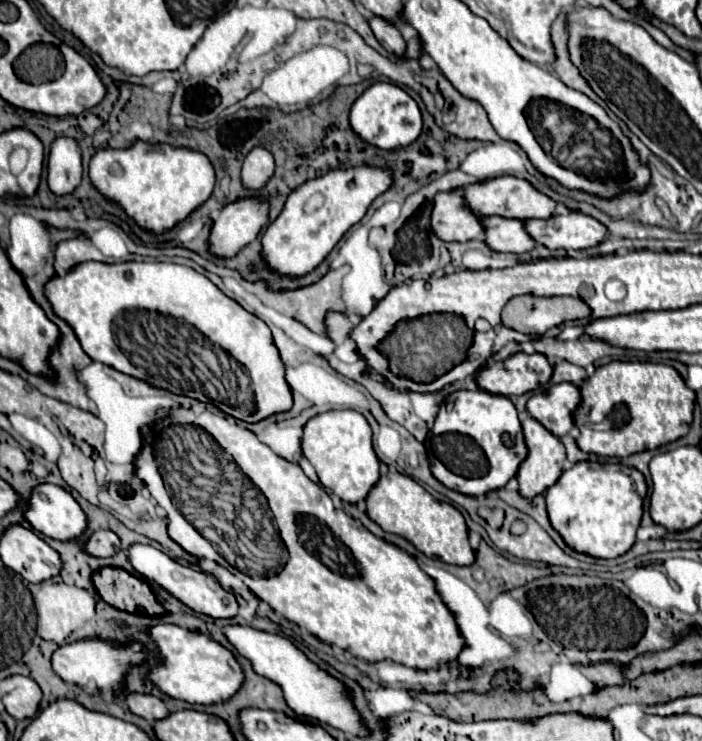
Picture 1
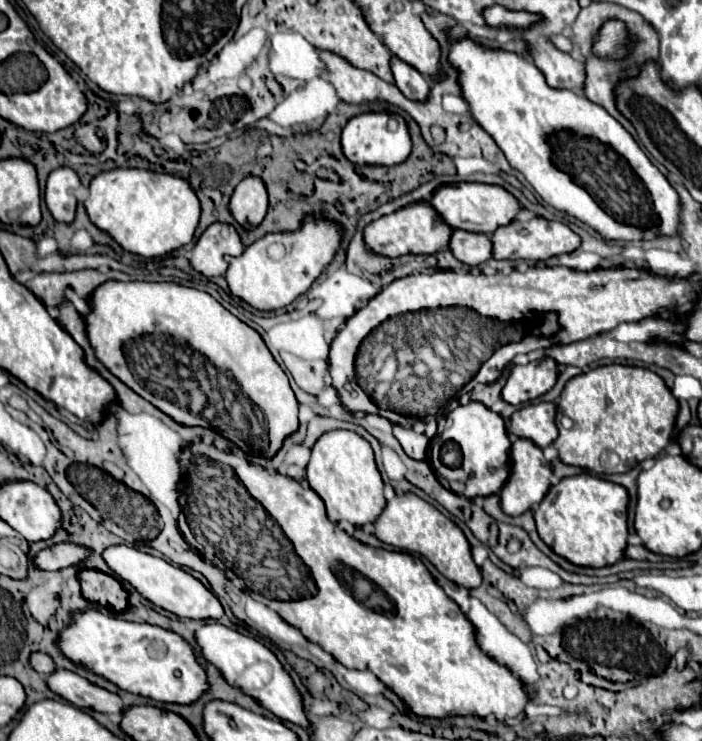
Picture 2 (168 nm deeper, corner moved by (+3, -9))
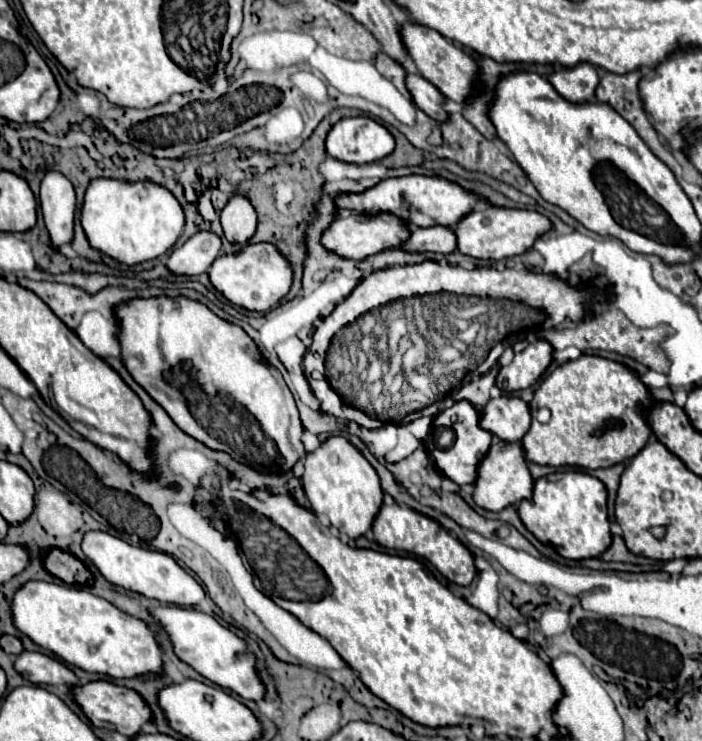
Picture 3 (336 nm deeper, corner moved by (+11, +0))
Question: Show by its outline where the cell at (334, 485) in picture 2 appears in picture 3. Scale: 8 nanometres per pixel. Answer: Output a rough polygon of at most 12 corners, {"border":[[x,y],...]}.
{"border":[[343,436],[305,456],[311,510],[353,540],[383,504],[377,472]]}

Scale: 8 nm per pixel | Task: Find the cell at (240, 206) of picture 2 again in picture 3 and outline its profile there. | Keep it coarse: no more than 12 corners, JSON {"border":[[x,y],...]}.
{"border":[[233,196],[221,210],[223,234],[247,244],[257,228],[255,208]]}

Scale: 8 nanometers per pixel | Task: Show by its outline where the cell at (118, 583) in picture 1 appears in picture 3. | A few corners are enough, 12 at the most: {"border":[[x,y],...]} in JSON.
{"border":[[51,548],[43,568],[67,584],[91,584],[87,566]]}

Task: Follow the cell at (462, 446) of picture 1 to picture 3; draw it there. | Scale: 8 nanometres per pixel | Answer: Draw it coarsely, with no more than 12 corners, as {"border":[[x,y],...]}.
{"border":[[455,402],[425,438],[437,468],[473,484],[491,446],[479,412]]}

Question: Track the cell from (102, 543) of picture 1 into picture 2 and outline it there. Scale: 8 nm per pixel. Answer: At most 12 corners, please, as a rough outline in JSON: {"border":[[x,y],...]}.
{"border":[[59,543],[35,557],[41,569],[55,571],[85,563],[91,549]]}

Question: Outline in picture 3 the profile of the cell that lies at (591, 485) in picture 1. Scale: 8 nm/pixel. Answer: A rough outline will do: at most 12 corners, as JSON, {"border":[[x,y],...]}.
{"border":[[585,472],[535,480],[525,528],[569,560],[609,544],[607,490]]}

